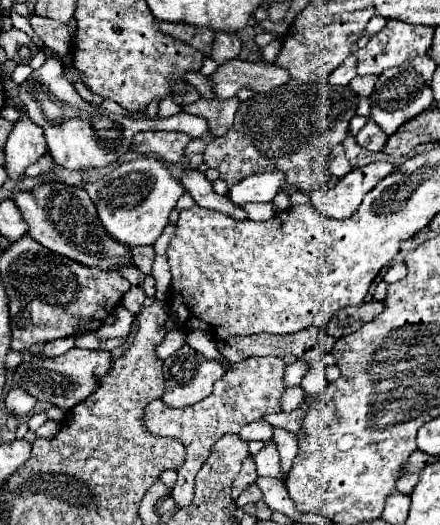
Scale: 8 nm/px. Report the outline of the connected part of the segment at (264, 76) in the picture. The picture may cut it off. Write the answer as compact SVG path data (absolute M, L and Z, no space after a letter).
M234 58L226 64L220 64L218 70L208 76L208 80L216 98L226 100L244 86L250 86L256 92L266 92L270 88L282 86L290 80L290 72L272 62Z

